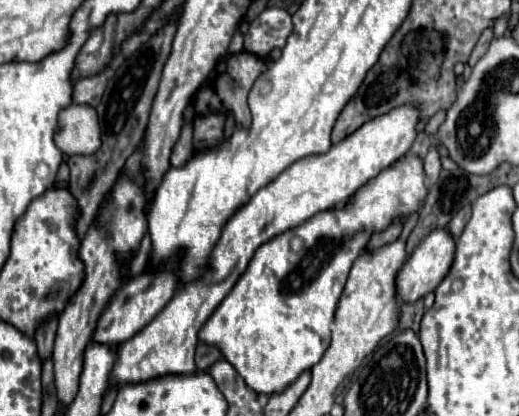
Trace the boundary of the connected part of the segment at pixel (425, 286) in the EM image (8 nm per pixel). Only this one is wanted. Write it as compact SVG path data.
M436 229L424 241L420 241L420 245L414 249L414 253L406 259L406 263L402 265L402 269L396 275L396 297L398 297L398 301L414 303L414 301L422 299L426 293L434 291L452 265L454 249L456 249L456 243L446 229Z

